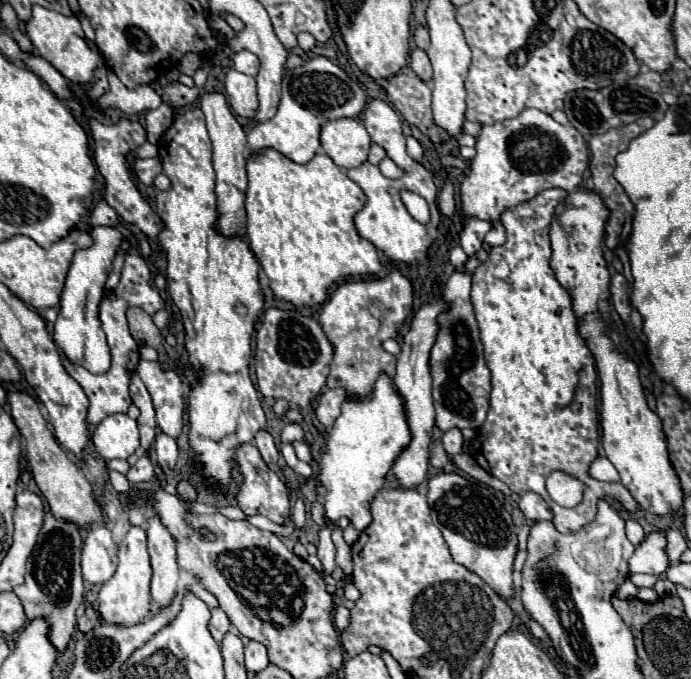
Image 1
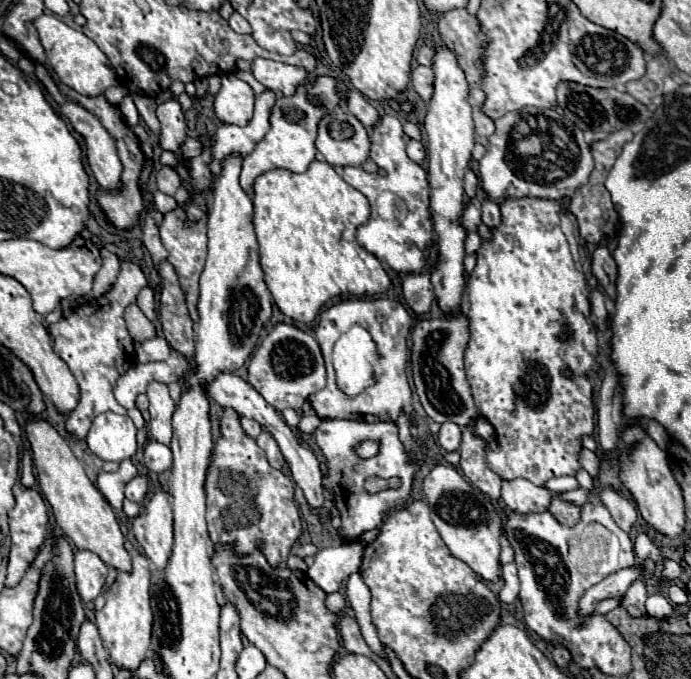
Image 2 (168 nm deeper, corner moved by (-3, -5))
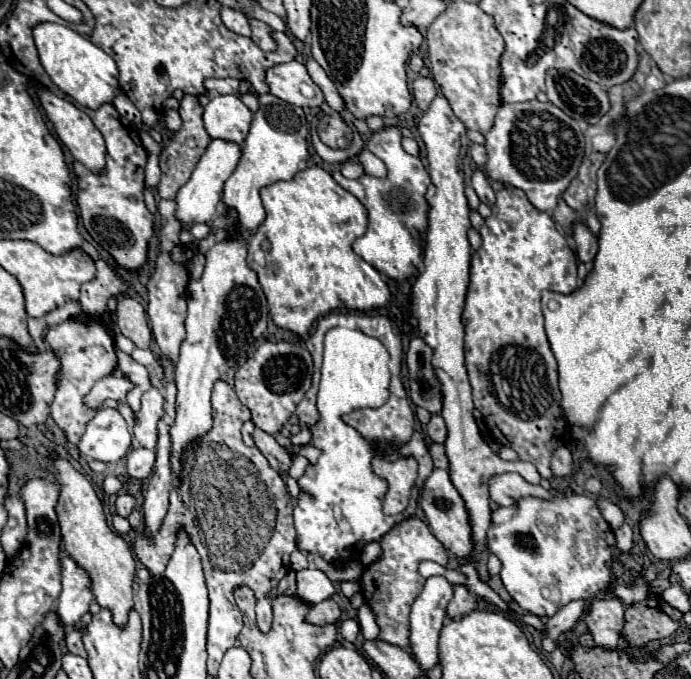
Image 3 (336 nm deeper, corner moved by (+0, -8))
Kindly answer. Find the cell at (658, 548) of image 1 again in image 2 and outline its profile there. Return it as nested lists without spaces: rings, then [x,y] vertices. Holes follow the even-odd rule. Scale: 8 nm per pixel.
[[[623,568],[611,576],[607,576],[607,580],[601,580],[599,584],[591,586],[579,600],[579,614],[591,614],[595,610],[595,606],[601,600],[607,598],[619,598],[631,582],[635,582],[637,578],[643,578],[643,574],[639,572],[639,568]]]

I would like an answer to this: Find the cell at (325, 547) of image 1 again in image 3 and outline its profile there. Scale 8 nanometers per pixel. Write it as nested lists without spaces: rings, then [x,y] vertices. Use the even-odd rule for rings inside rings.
[[[302,569],[296,575],[298,575],[296,593],[300,595],[300,599],[304,599],[310,605],[316,605],[316,603],[332,597],[336,591],[330,577],[320,569]]]

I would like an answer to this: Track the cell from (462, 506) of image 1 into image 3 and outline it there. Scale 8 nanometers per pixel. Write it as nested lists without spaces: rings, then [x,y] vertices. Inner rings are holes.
[[[434,469],[430,477],[424,483],[422,495],[420,495],[420,505],[424,509],[424,515],[428,519],[428,525],[434,533],[434,537],[456,557],[468,559],[474,553],[474,537],[472,537],[472,523],[468,509],[464,507],[462,495],[456,491],[456,487],[450,481],[448,469]]]

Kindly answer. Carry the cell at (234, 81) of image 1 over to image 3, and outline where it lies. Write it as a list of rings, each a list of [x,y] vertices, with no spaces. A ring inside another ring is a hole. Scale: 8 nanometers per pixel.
[[[216,95],[204,107],[204,127],[212,139],[242,143],[250,131],[254,113],[238,95]]]

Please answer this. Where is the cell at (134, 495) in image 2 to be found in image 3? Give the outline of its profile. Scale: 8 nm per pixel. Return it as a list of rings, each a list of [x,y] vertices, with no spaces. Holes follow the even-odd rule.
[[[120,493],[116,497],[116,513],[122,517],[128,517],[136,505],[136,499],[130,493]]]

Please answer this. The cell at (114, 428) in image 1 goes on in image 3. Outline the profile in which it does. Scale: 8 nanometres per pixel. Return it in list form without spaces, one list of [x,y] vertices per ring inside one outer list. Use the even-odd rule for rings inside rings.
[[[102,407],[96,417],[88,423],[86,433],[82,435],[78,449],[80,453],[104,461],[114,463],[124,459],[128,449],[132,445],[132,433],[128,431],[128,425],[124,417],[110,407]]]

